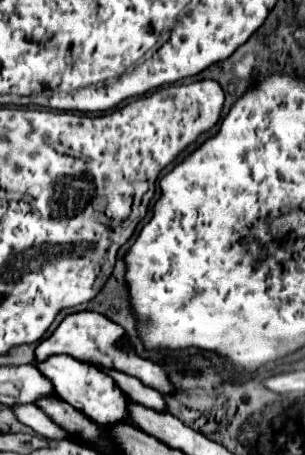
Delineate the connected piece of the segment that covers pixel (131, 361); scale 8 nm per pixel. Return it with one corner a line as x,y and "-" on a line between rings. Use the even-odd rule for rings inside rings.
82,310
82,312
72,312
68,316
64,316
64,320
58,324
58,328
36,346
36,360
42,362
52,354
68,354
72,358
90,362
94,366
104,366
104,368
114,368
120,370
124,374
130,374
138,380
142,380
142,384
156,388
162,394
170,394
172,386
166,378
166,372
152,360
148,358
140,358
134,350
134,346
130,346
126,342
126,332
122,330
122,326
114,324
112,320
108,320
106,316
98,314
98,312
90,312
90,310

